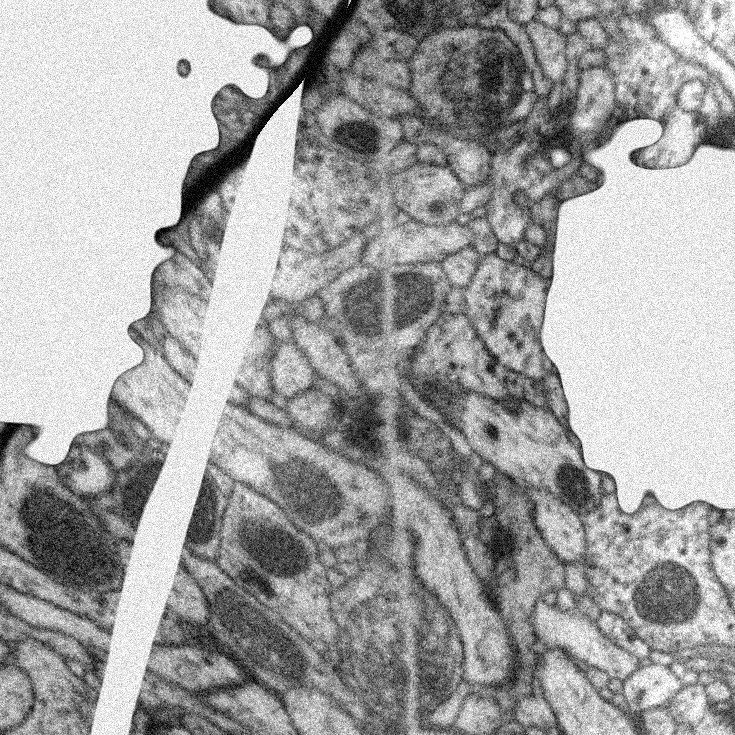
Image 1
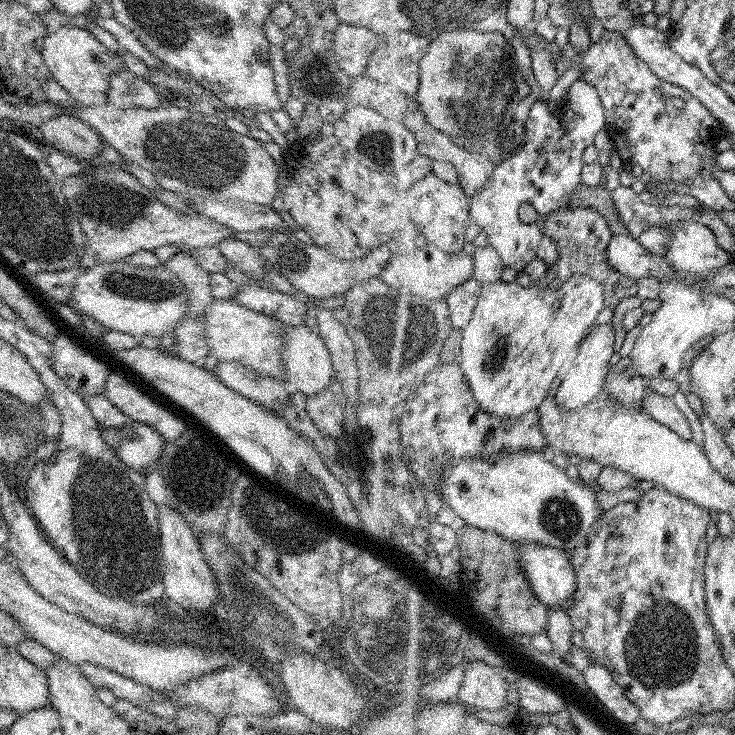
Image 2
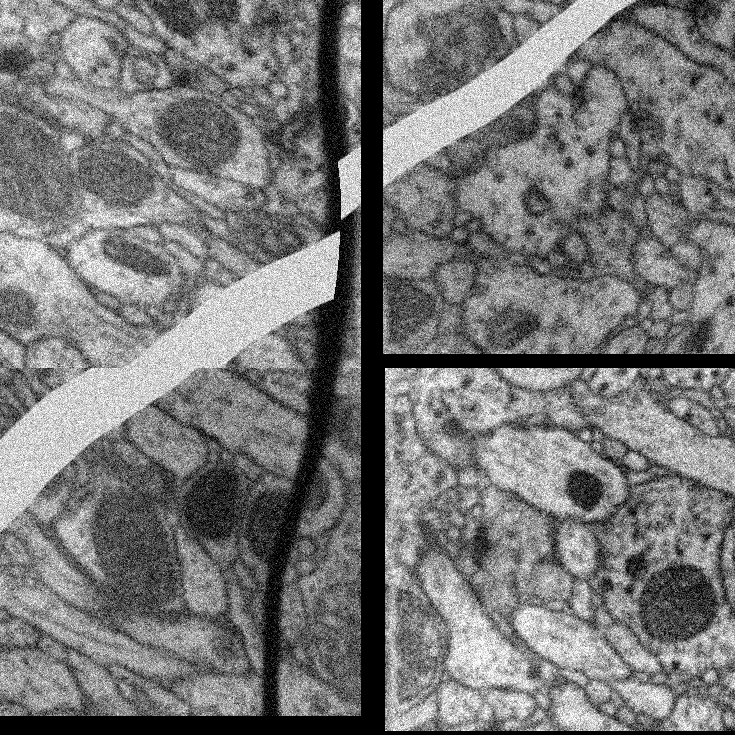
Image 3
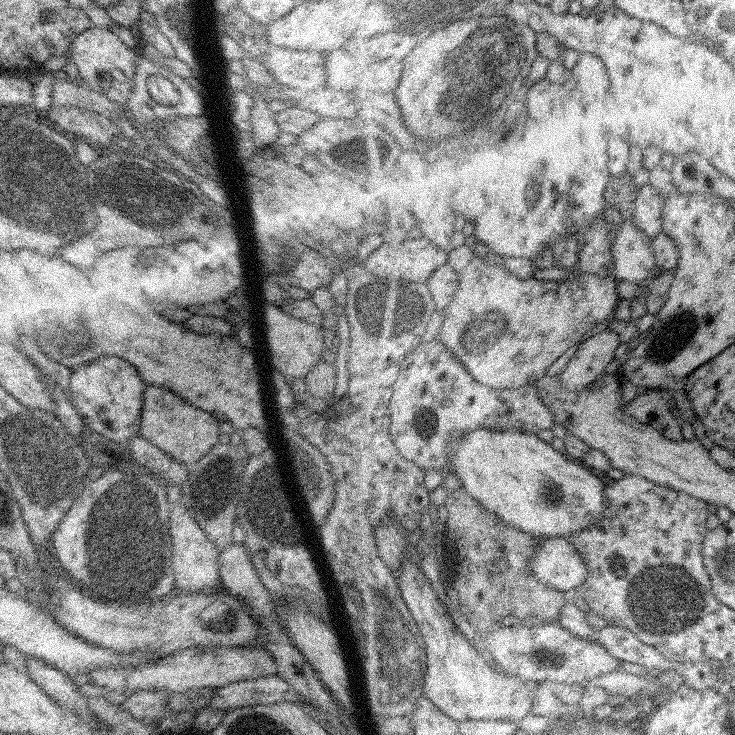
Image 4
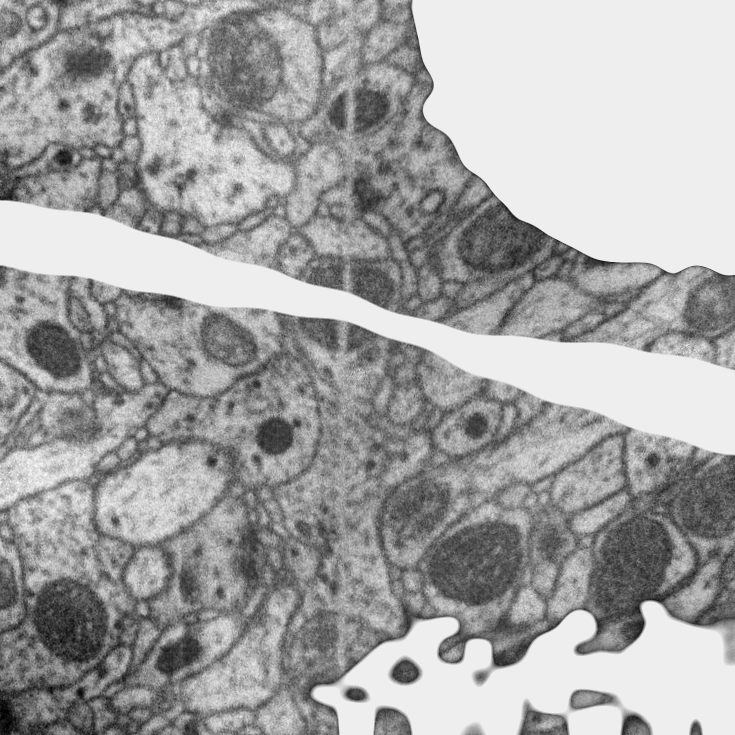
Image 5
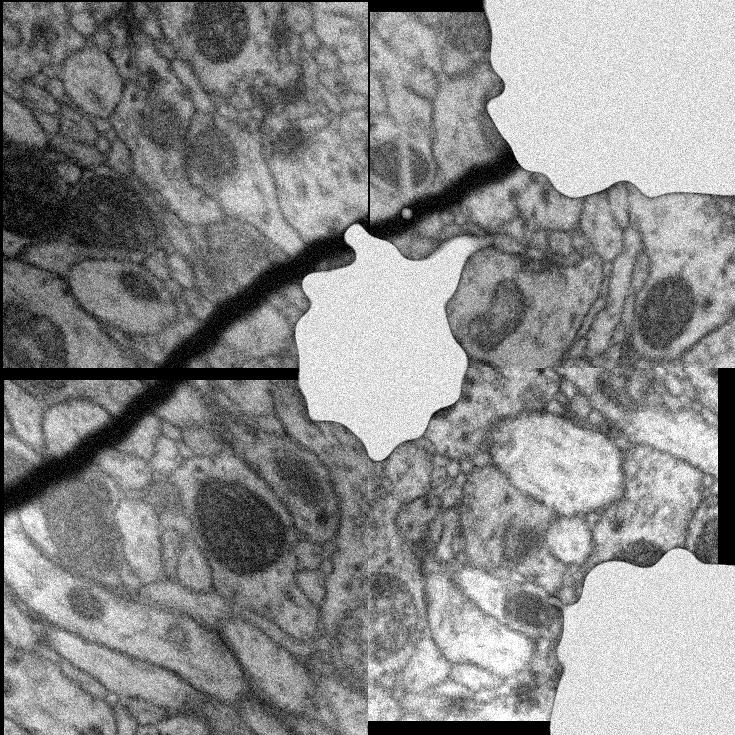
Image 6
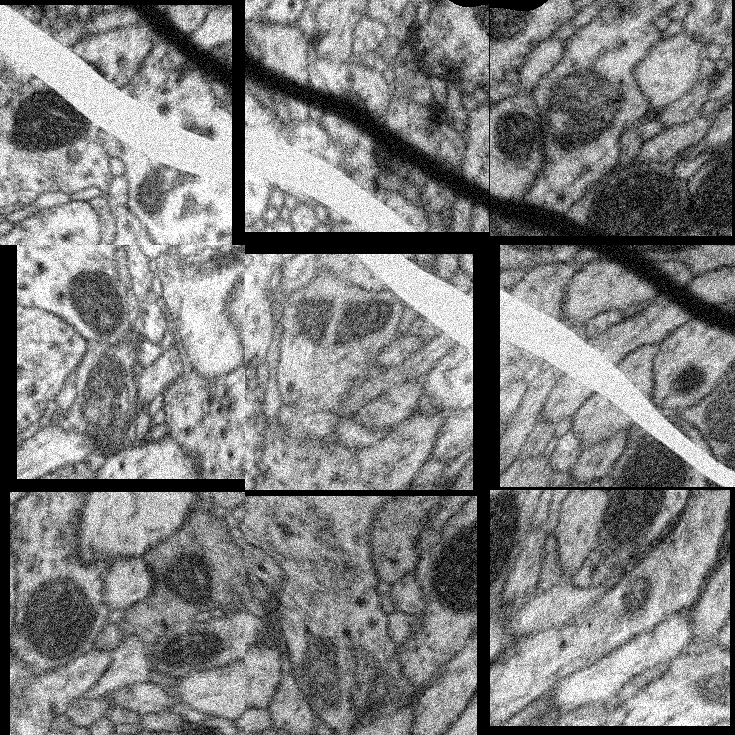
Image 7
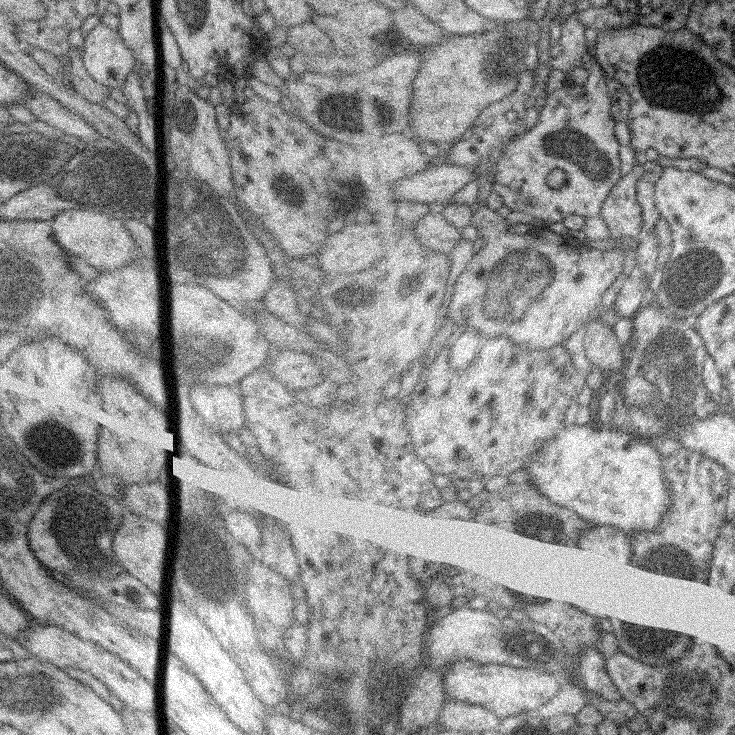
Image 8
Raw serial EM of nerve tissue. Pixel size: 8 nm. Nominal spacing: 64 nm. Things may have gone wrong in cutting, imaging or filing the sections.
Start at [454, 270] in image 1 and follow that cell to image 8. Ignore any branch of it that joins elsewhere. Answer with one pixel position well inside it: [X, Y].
[434, 229]

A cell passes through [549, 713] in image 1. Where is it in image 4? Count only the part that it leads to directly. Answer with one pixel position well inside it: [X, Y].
[495, 733]

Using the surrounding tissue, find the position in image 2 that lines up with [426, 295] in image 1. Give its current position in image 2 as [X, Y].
[430, 335]

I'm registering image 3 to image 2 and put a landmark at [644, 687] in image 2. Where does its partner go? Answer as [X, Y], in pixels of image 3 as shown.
[659, 637]

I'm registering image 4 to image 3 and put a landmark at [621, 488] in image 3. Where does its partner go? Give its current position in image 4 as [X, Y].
[585, 492]

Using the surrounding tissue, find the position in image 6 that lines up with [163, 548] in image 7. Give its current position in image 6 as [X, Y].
[543, 509]

